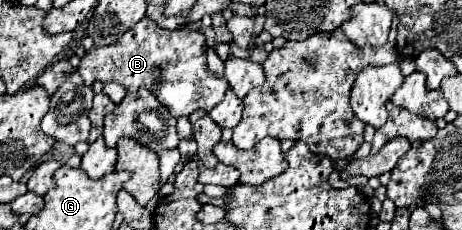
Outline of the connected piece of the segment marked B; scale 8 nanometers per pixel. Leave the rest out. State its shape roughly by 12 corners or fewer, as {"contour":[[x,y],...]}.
{"contour":[[143,17],[89,49],[85,85],[139,87],[183,117],[223,99],[203,33]]}

